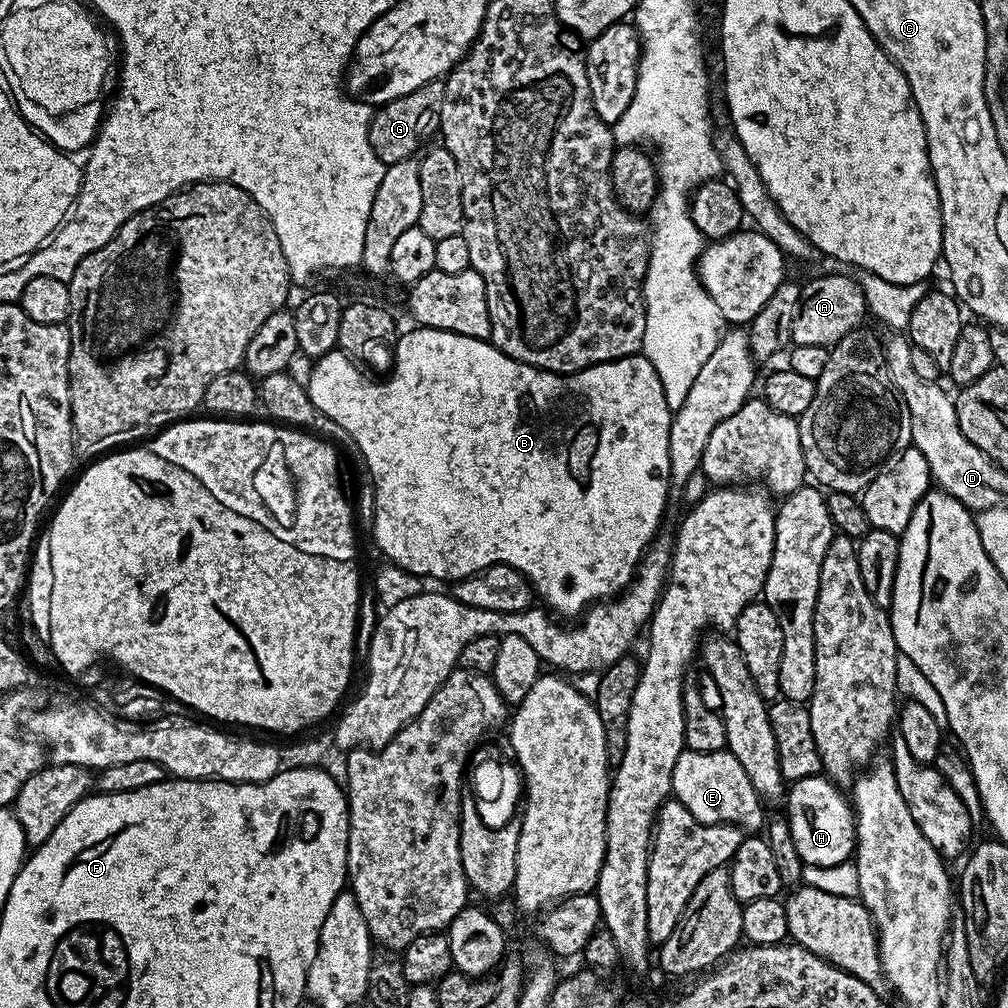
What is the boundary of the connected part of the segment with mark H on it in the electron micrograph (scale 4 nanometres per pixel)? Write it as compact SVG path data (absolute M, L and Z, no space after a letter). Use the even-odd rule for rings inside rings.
M827 775L811 776L795 781L787 789L786 801L788 800L788 812L786 819L790 826L790 834L794 838L794 846L798 846L798 854L803 858L805 865L816 868L836 868L844 859L853 855L856 847L856 818L854 809L844 796L836 788Z

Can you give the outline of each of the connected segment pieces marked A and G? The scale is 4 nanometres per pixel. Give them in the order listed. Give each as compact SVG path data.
M816 276L800 290L800 308L792 327L792 344L831 346L842 337L857 331L866 317L864 295L860 283L849 276Z
M432 80L426 86L418 86L418 90L402 94L389 104L379 105L373 111L372 121L368 124L368 137L370 146L374 154L378 154L380 161L387 166L411 160L425 147L424 140L430 139L432 132L434 136L439 129L443 97L444 80Z

